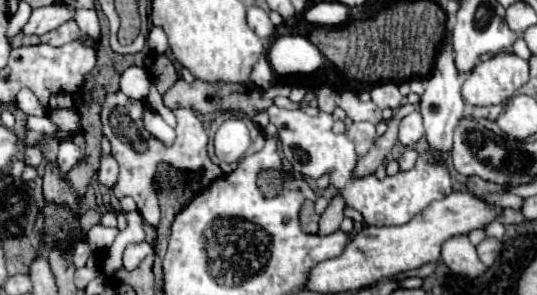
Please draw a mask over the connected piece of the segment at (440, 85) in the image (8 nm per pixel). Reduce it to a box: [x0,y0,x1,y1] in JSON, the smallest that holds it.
[420,33,464,153]

